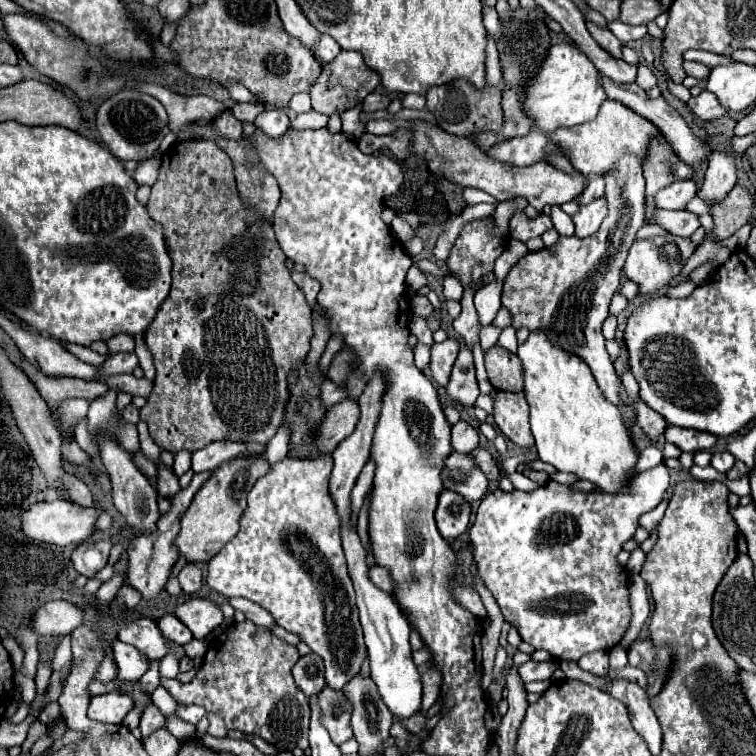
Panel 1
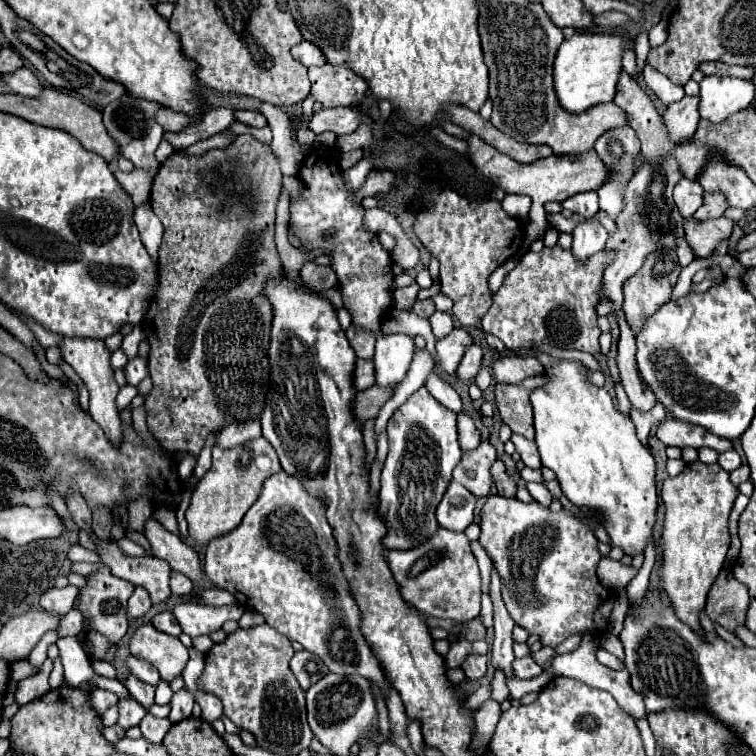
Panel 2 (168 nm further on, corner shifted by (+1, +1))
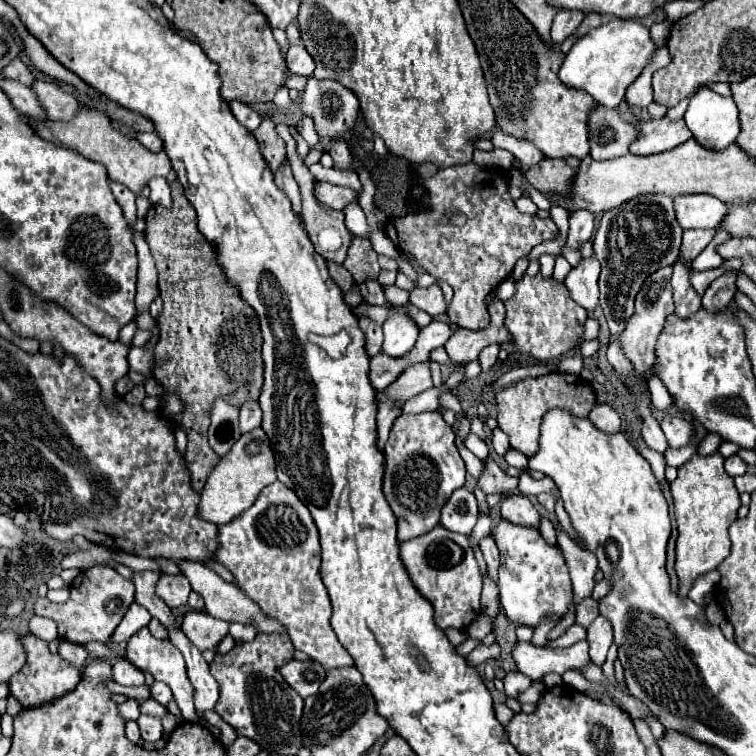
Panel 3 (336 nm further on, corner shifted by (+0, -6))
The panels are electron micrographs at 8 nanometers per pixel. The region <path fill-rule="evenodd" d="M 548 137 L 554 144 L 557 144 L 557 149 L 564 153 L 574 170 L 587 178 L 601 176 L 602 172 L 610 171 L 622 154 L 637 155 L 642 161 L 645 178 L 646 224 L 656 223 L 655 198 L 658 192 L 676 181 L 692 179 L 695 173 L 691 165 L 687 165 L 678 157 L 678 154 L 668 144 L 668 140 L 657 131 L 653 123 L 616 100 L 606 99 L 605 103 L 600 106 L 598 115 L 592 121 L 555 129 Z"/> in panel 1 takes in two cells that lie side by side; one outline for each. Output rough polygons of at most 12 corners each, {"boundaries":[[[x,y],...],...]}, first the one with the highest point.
{"boundaries":[[[623,103],[548,137],[587,178],[622,154],[644,160],[653,123]],[[650,140],[642,164],[645,223],[654,224],[658,192],[695,170],[673,148]]]}

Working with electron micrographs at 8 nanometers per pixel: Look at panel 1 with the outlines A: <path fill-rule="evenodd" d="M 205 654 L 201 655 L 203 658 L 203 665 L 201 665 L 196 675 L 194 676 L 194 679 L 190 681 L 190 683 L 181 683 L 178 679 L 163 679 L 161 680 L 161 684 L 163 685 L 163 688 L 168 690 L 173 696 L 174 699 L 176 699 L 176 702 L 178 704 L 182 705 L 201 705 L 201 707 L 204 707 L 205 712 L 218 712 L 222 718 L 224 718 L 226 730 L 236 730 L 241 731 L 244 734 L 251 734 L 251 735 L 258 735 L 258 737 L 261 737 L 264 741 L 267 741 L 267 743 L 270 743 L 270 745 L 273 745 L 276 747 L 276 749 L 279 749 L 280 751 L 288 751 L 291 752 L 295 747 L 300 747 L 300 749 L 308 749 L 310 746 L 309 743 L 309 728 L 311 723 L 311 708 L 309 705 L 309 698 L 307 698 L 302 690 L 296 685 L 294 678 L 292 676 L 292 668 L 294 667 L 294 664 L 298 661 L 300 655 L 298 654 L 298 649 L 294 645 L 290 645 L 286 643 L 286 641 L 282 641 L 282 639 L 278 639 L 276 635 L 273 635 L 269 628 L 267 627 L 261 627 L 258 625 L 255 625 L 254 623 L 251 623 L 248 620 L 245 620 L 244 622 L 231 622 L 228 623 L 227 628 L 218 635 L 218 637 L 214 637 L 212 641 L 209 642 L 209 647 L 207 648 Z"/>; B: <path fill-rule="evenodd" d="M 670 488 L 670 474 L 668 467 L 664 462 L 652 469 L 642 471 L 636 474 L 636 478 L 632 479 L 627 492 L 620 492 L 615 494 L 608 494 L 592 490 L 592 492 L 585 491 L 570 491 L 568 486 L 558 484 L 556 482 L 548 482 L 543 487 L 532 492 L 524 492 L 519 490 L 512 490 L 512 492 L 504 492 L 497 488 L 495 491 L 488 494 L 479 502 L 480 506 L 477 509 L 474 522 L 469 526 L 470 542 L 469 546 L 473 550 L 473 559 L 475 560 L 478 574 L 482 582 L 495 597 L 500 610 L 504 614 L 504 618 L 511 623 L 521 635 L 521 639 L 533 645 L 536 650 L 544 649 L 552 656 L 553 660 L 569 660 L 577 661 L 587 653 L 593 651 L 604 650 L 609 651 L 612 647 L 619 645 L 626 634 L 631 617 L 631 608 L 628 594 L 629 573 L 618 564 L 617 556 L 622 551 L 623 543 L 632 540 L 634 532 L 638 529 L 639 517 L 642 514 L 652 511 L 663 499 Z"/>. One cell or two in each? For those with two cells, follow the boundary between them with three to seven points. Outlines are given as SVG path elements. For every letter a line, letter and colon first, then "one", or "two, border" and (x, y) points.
A: one
B: one

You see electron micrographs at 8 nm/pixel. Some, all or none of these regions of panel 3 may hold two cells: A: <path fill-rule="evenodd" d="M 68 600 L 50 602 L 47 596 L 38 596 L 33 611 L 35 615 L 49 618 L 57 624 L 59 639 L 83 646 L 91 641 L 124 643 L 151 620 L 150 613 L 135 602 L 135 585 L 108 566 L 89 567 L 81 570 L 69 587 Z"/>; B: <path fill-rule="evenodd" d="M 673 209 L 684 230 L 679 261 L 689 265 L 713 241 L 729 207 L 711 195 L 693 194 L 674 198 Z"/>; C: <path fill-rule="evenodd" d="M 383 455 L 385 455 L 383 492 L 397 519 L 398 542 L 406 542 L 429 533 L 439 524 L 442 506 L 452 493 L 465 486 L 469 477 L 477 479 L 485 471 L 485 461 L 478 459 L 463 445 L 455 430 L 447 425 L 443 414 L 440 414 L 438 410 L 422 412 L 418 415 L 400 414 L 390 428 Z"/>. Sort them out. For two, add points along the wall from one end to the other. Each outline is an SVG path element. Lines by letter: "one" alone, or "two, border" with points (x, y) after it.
A: two, border (135, 602), (126, 610), (121, 621), (111, 632), (110, 642)
B: two, border (715, 230), (713, 228), (690, 228), (684, 231)
C: two, border (457, 437), (454, 443), (464, 463), (468, 477)

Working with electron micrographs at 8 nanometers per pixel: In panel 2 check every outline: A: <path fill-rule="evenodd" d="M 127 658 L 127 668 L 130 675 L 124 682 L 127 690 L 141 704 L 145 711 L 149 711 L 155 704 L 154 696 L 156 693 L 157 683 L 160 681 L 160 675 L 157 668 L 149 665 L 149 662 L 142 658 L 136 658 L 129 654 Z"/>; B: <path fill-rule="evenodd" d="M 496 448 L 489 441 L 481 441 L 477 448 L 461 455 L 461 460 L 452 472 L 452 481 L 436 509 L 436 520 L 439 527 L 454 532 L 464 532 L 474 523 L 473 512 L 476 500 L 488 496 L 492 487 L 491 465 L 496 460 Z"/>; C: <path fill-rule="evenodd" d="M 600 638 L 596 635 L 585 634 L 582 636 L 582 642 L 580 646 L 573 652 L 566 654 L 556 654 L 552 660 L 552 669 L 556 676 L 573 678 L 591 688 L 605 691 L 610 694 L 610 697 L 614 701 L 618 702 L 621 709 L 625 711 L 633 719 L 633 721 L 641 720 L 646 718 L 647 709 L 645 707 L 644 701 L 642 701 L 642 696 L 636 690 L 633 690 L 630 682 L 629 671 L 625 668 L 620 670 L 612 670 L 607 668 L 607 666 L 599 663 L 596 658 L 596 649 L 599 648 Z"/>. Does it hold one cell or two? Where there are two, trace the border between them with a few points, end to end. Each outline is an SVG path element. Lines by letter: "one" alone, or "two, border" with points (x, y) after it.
A: two, border (130, 675), (134, 675), (155, 687)
B: two, border (452, 481), (457, 481), (463, 485), (476, 499)
C: one

